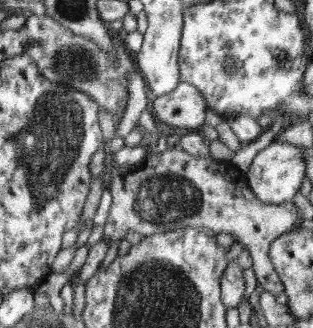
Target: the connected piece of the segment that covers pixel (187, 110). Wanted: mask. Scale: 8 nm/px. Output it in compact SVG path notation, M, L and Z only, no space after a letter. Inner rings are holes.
M180 82L171 93L151 97L153 116L174 127L195 128L204 125L210 108L201 90L193 84Z

